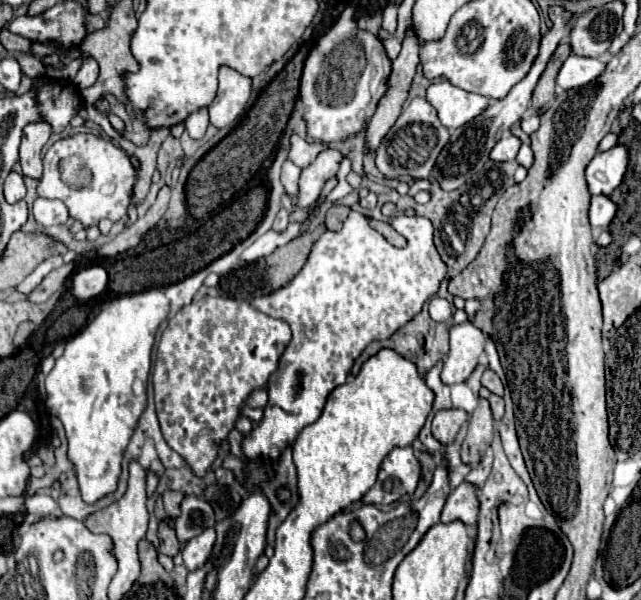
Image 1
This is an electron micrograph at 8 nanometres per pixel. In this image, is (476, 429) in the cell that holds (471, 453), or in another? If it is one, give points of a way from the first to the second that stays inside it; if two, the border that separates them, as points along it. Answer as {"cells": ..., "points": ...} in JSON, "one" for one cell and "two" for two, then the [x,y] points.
{"cells":"one","points":[[475,442]]}

